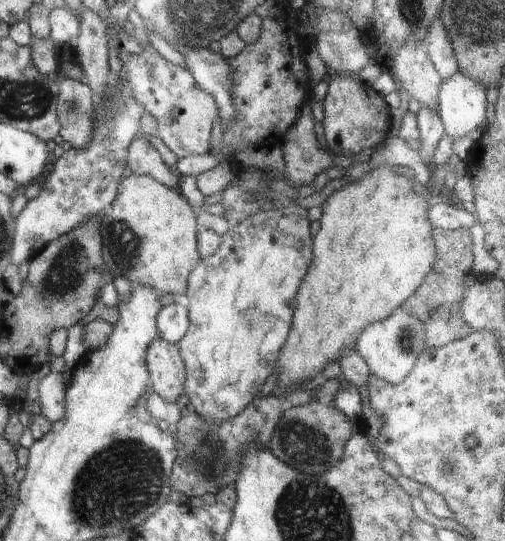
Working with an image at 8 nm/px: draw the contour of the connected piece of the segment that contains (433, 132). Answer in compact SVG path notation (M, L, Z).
M421 109L417 113L416 118L417 127L420 132L421 146L419 155L425 163L433 161L435 149L438 147L440 140L446 135L444 133L444 126L437 111L431 109Z

